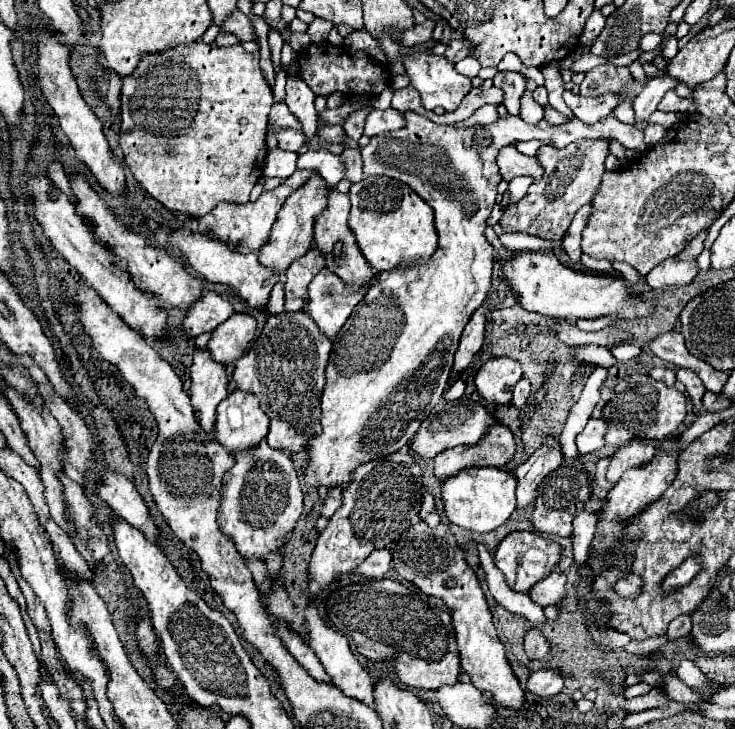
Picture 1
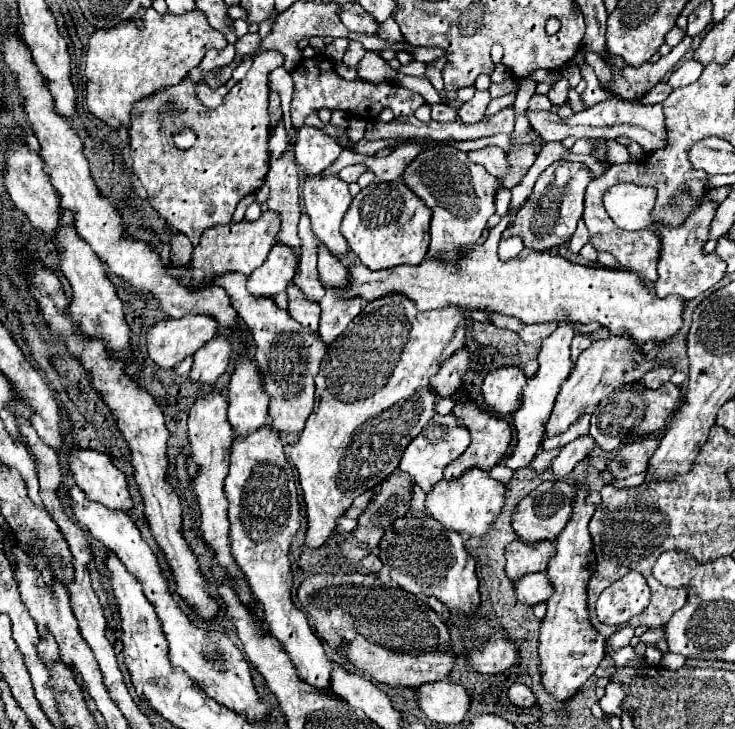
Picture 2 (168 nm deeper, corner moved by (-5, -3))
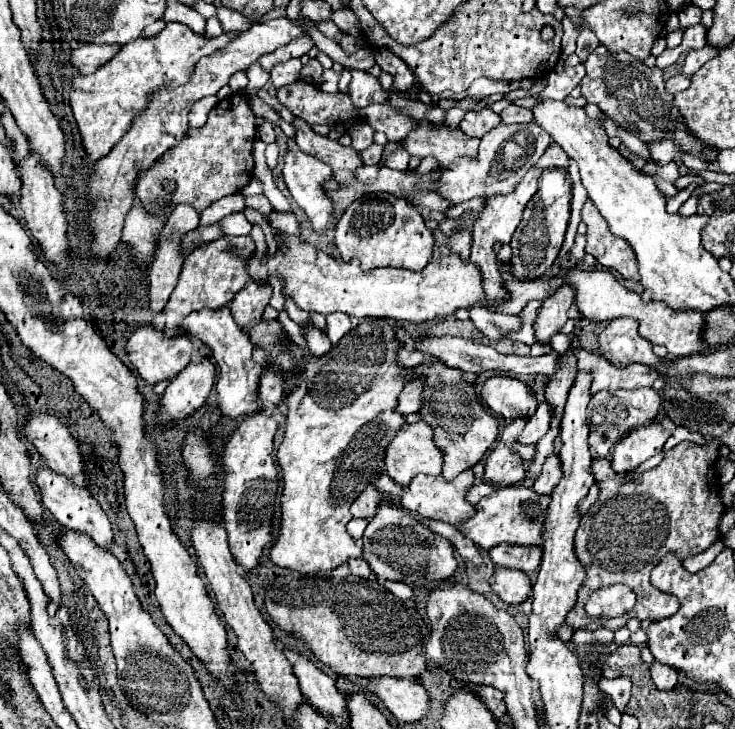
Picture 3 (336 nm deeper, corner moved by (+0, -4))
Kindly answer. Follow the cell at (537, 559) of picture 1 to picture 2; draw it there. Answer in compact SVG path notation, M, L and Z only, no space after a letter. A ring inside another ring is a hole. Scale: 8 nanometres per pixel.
M515 540L507 544L505 548L505 572L509 580L519 580L527 574L545 572L551 556L555 554L553 542L535 542L535 544L523 544L521 540Z

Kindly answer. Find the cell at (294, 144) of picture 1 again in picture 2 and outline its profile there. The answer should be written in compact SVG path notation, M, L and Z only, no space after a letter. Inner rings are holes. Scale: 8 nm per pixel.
M289 144L281 158L271 162L267 184L269 184L269 210L281 214L281 230L277 234L277 242L287 244L299 256L299 236L297 222L301 216L299 206L299 168L295 164L295 144Z

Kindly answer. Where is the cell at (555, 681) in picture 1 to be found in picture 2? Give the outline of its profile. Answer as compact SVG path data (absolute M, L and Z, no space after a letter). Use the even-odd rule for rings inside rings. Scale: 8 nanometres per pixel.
M511 684L511 688L509 688L509 698L511 698L511 702L515 704L515 706L533 706L535 702L537 702L537 698L535 698L535 694L533 694L533 690L529 688L529 686L525 686L525 684Z

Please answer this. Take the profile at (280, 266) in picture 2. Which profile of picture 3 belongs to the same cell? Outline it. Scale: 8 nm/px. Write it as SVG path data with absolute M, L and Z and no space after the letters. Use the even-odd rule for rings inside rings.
M250 281L240 293L236 293L228 307L240 329L248 331L252 325L260 321L262 311L270 301L270 295L272 295L270 285L254 285L254 281Z

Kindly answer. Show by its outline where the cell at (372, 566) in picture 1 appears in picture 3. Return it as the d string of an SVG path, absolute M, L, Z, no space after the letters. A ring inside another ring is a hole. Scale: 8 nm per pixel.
M352 559L348 563L348 567L350 567L350 573L352 575L358 575L358 577L368 577L372 573L370 567L368 567L368 563L366 561L360 561L360 559Z

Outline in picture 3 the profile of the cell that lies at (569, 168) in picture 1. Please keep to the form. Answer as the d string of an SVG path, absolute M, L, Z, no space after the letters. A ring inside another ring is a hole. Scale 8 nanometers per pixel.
M564 169L544 171L542 177L538 179L538 193L528 201L524 209L524 219L520 227L514 231L510 241L512 247L510 265L514 265L514 273L518 273L518 277L546 275L546 271L558 257L558 251L564 241L564 233L570 219L570 199L572 199L572 185L568 173Z

